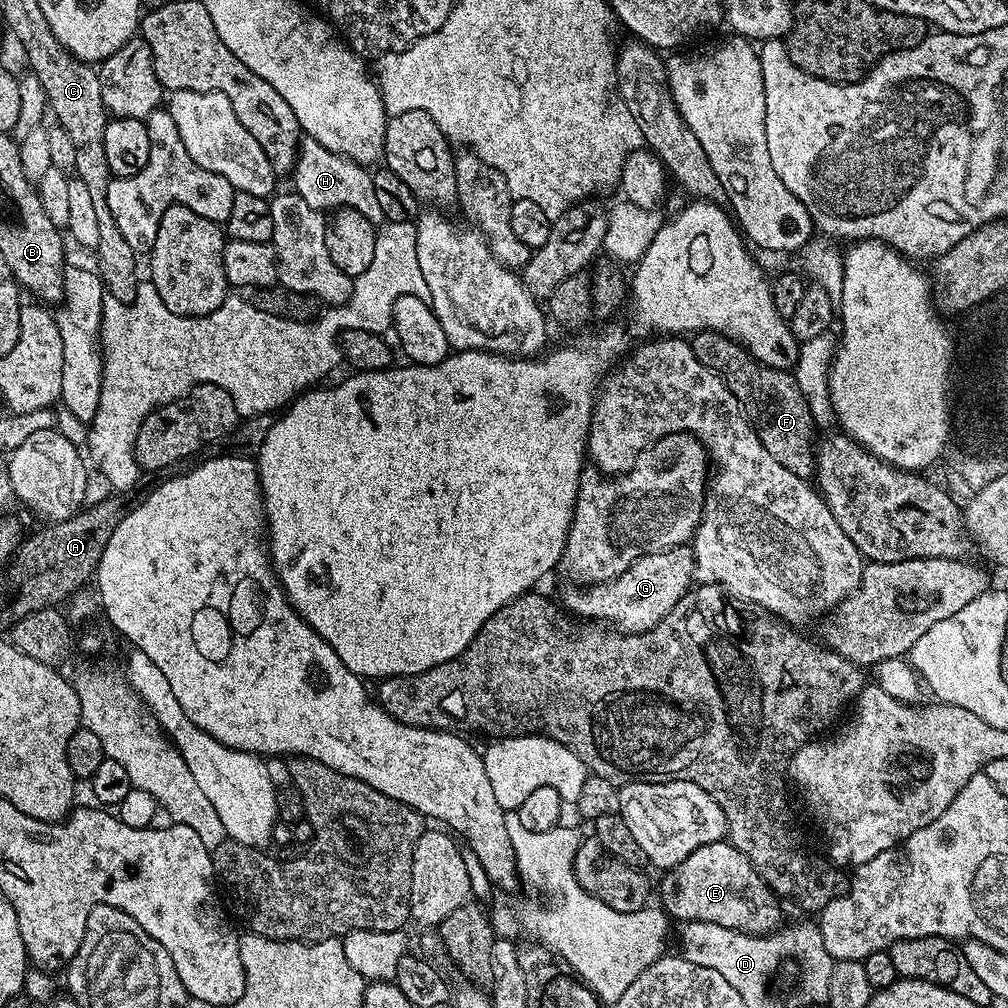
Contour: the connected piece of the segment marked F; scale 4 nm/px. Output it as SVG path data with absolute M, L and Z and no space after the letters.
M697 332L690 343L698 362L724 381L734 398L741 404L762 446L770 450L777 462L782 462L790 474L811 481L816 474L817 453L812 453L812 408L805 400L795 375L783 368L767 368L755 360L744 345L721 332Z

